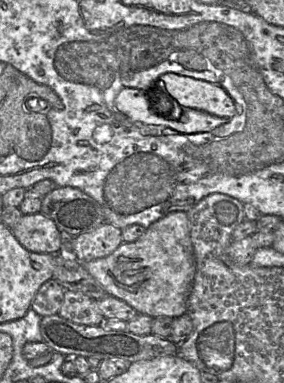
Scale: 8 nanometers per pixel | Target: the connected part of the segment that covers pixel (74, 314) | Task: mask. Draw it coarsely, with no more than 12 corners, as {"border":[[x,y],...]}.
{"border":[[68,289],[58,314],[97,326],[104,319],[95,299]]}

